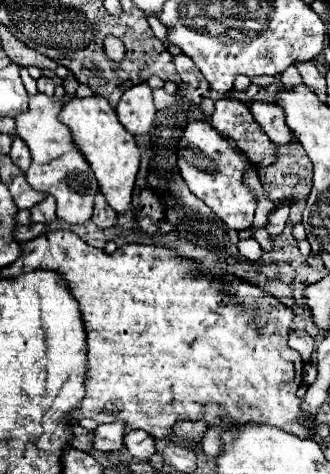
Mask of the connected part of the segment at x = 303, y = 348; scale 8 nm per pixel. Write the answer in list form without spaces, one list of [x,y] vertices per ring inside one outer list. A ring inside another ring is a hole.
[[[292,331],[290,339],[288,339],[288,345],[292,349],[296,349],[302,355],[304,361],[310,361],[310,357],[314,353],[314,339],[306,331]]]

